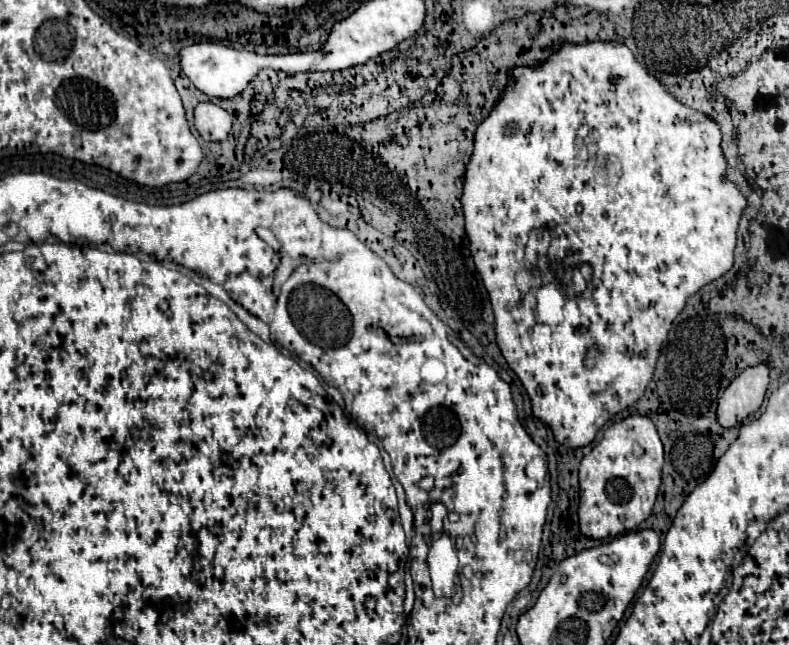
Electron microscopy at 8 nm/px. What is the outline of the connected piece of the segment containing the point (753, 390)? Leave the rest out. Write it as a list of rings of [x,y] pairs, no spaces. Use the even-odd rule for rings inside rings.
[[[768,364],[746,368],[738,378],[730,382],[724,396],[718,400],[718,422],[724,428],[732,428],[752,416],[760,406],[770,382]]]

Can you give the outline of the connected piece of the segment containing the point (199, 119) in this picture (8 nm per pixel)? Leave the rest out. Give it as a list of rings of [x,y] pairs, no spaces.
[[[200,102],[194,110],[194,126],[204,140],[218,142],[228,138],[232,120],[230,120],[230,114],[220,106],[212,102]]]

